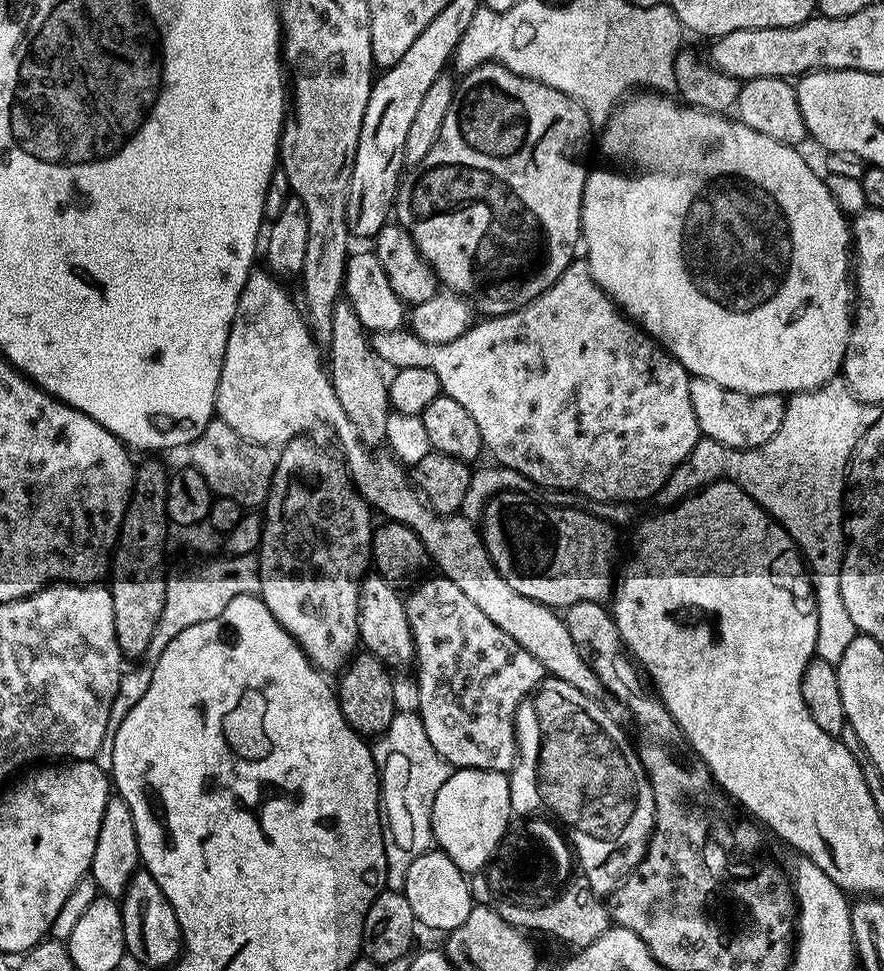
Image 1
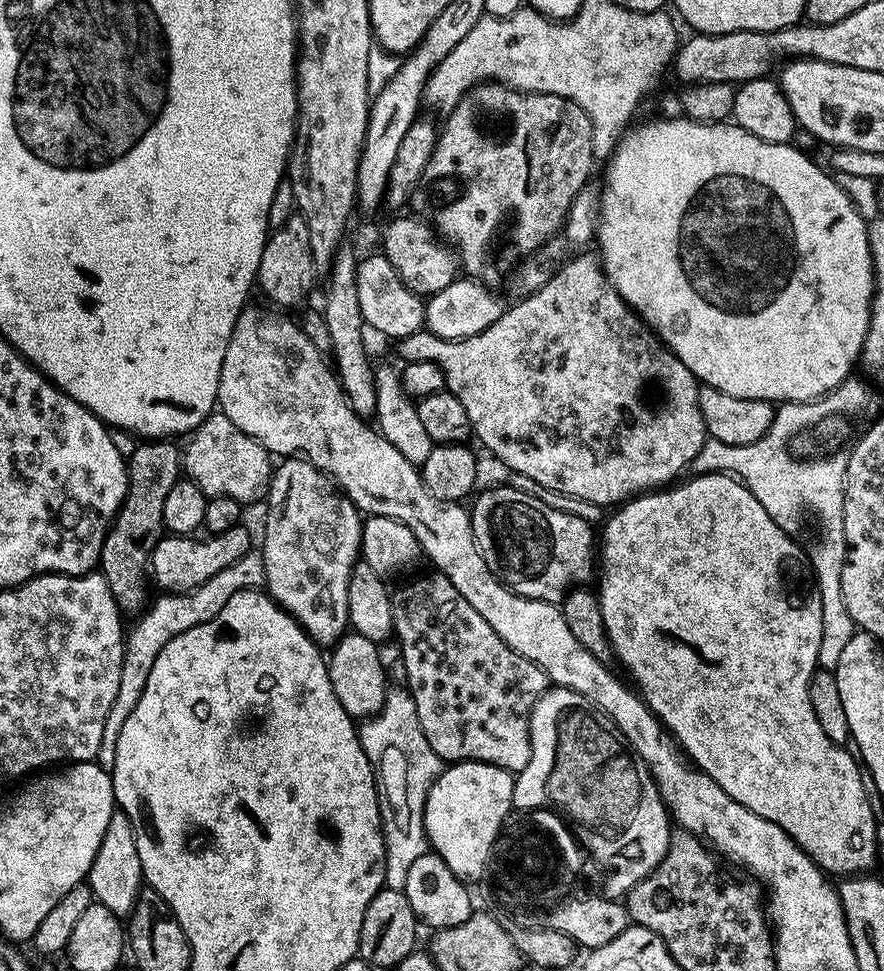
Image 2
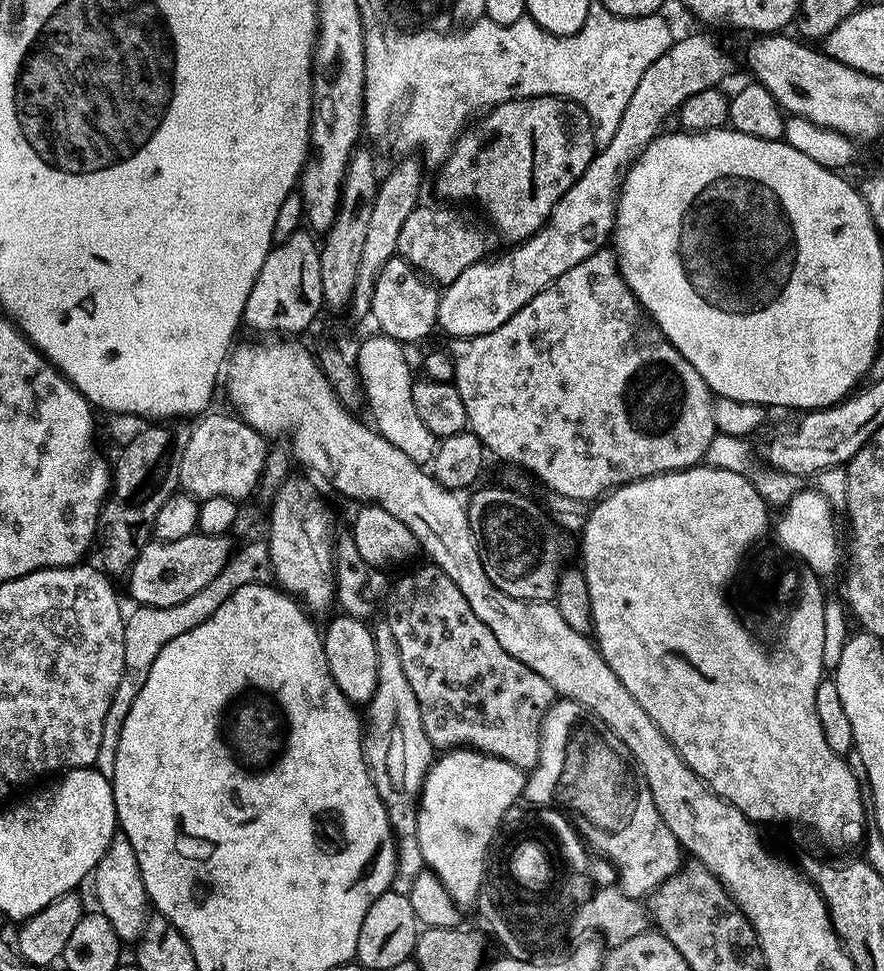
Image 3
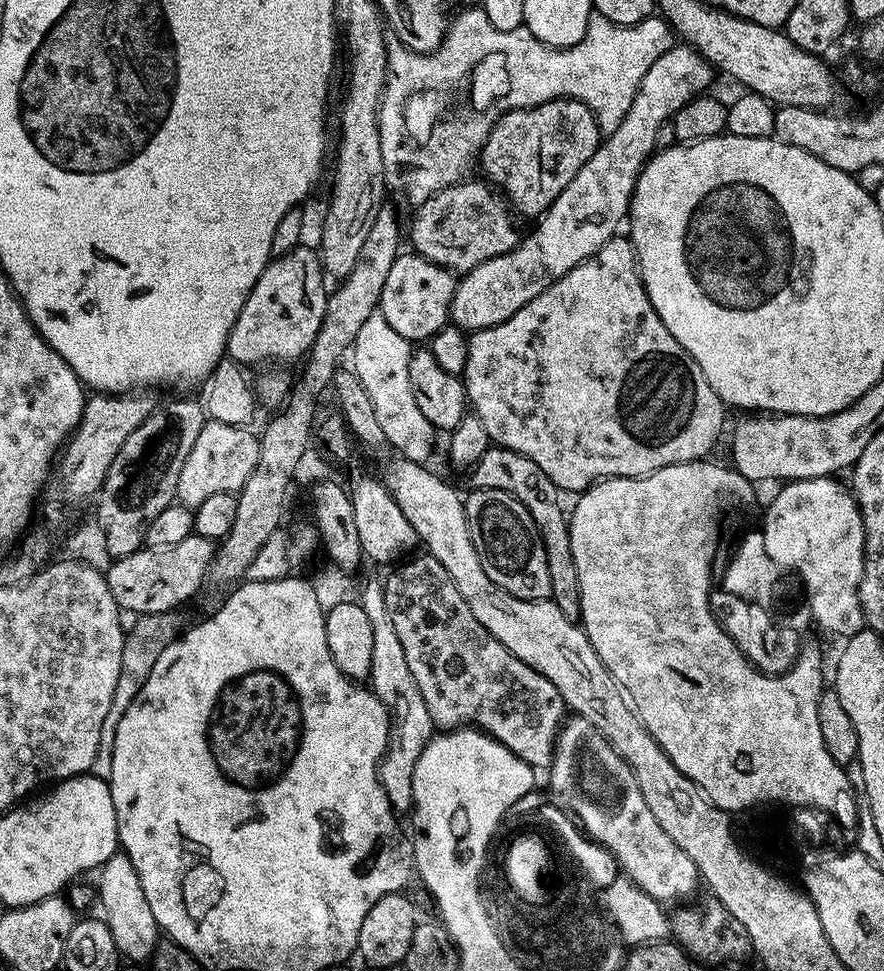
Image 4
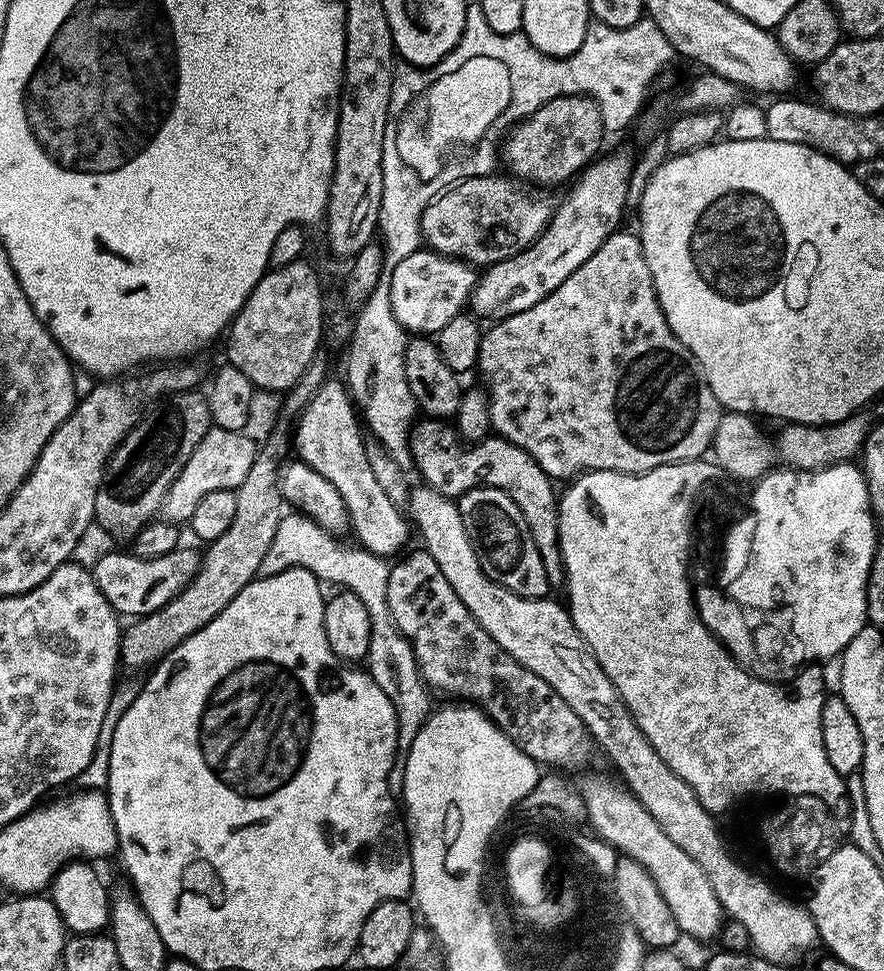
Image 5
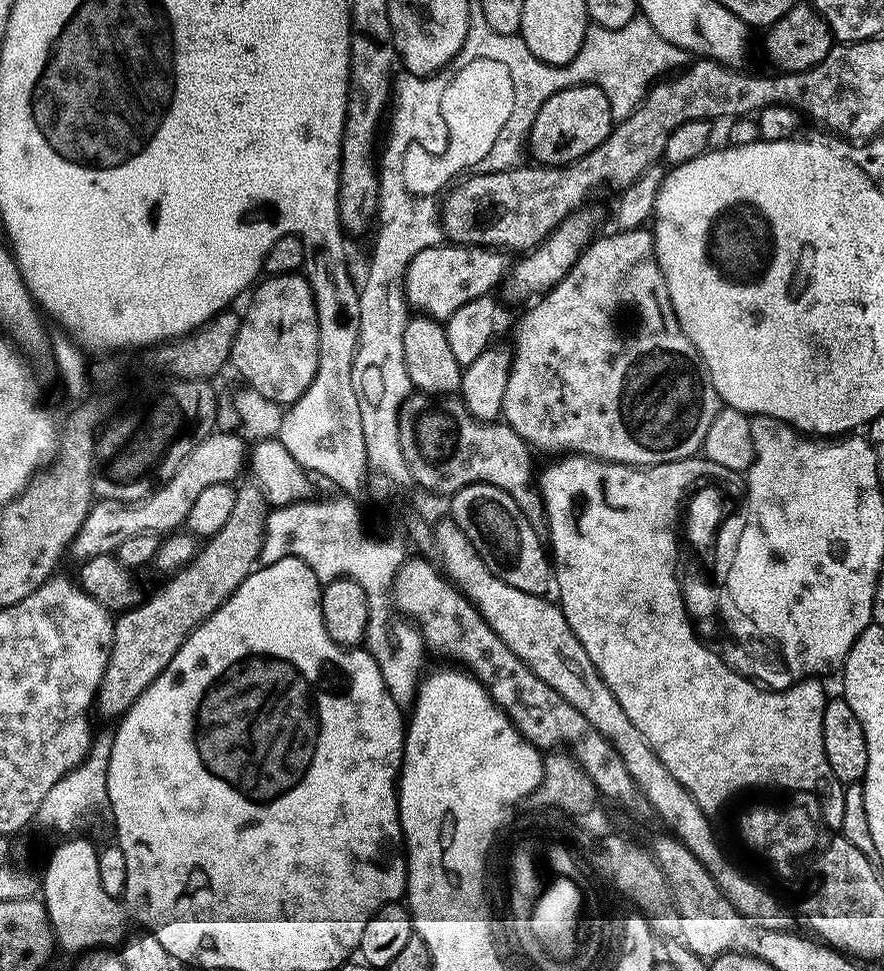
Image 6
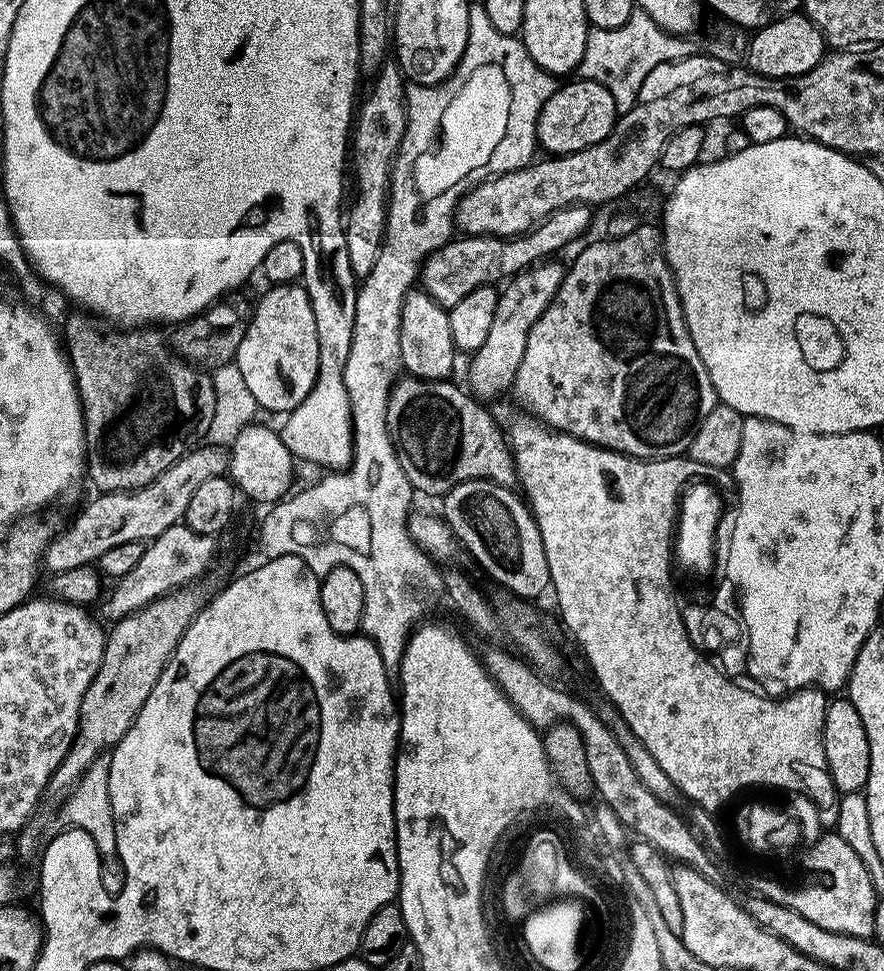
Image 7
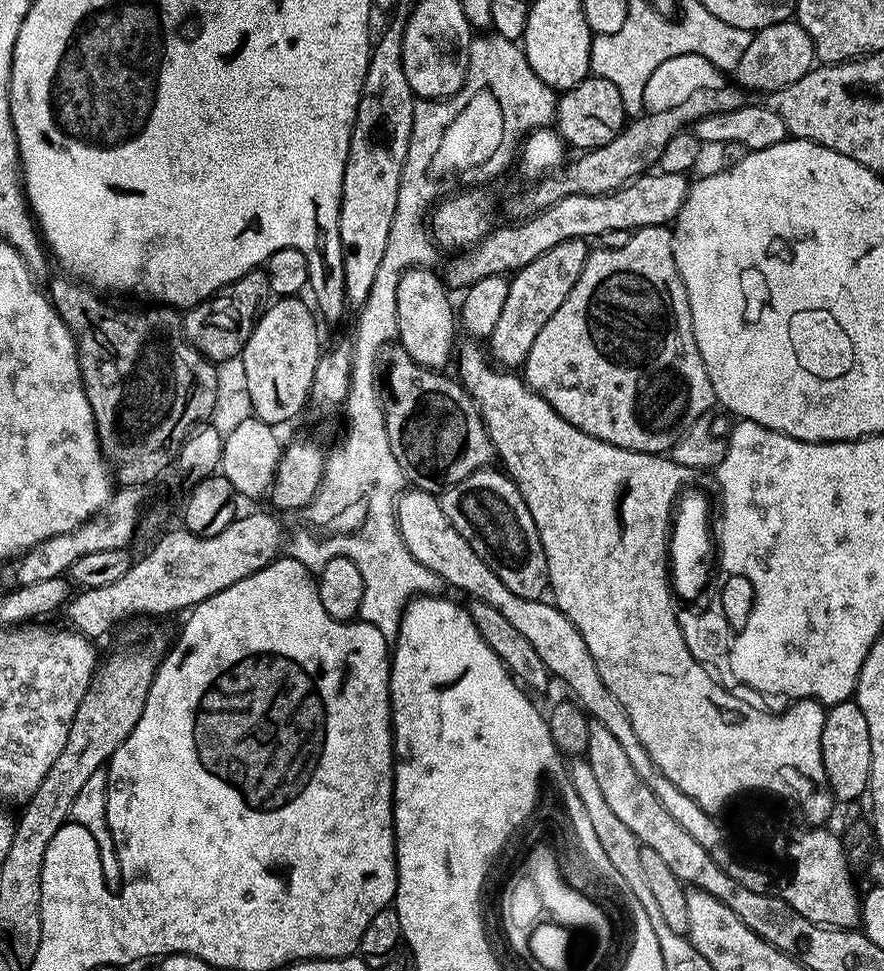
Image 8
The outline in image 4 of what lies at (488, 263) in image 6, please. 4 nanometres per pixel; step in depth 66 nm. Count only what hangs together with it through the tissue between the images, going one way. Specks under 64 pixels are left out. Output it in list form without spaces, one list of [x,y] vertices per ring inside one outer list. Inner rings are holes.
[[[411,250],[401,251],[390,266],[390,275],[382,286],[378,311],[396,333],[410,342],[428,342],[449,323],[457,277],[448,269],[417,256]]]

